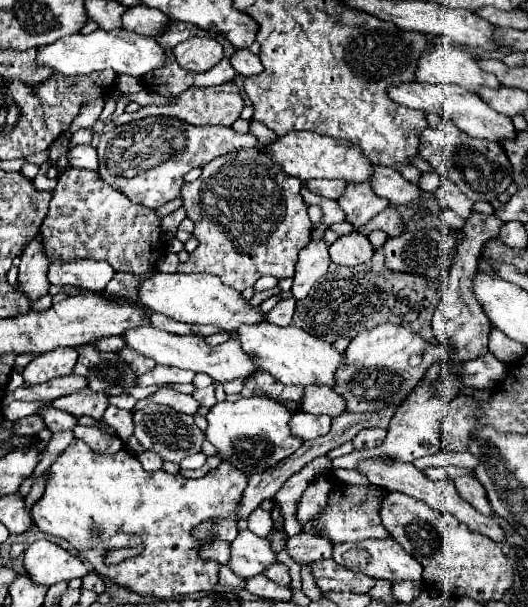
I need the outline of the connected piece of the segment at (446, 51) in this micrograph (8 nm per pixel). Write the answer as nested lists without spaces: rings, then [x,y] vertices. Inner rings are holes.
[[[430,45],[430,49],[418,59],[416,81],[422,83],[456,83],[468,91],[476,91],[482,85],[498,87],[498,79],[492,73],[480,69],[476,57],[464,49],[446,45]]]

